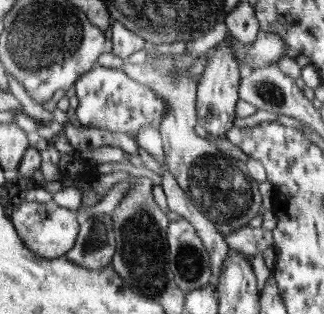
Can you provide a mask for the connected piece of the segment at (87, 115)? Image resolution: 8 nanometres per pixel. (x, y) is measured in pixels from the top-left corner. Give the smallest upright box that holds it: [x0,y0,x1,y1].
[73,65,166,133]

